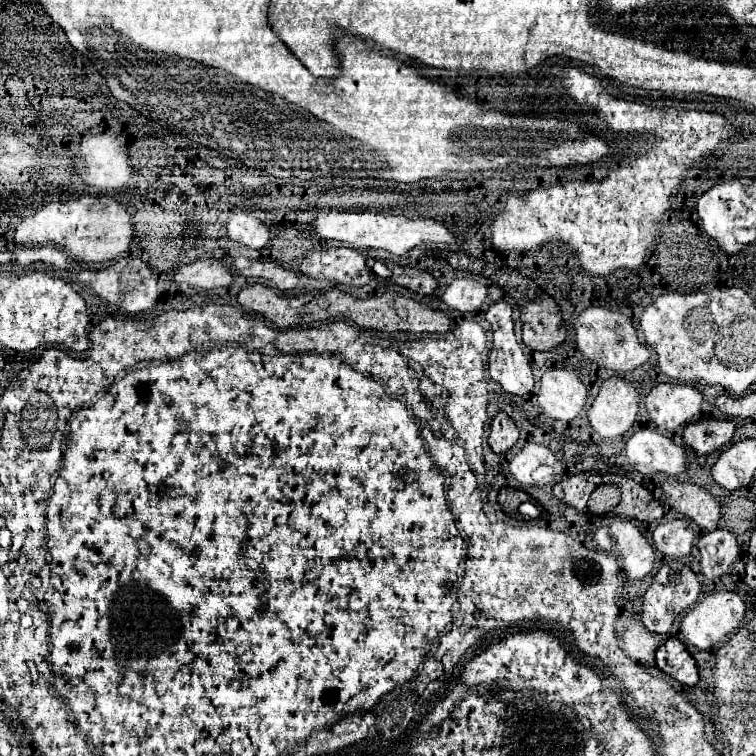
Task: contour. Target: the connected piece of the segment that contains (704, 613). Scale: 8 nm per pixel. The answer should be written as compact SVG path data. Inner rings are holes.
M717 592L699 602L681 622L681 634L699 650L709 650L745 618L745 604L735 592Z

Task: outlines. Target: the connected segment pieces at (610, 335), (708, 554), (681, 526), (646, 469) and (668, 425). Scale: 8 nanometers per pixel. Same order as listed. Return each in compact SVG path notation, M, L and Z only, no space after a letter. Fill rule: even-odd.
M591 306L579 314L575 322L575 340L577 340L579 350L589 360L597 362L603 368L611 368L619 374L641 366L649 358L649 348L639 342L631 320L621 312L613 312L601 306Z
M715 530L699 540L701 570L709 580L719 578L727 572L733 560L740 555L740 547L733 534L725 530Z
M685 518L661 522L653 530L655 548L659 552L663 552L665 556L675 558L675 560L691 554L691 550L695 546L695 538L697 538L697 532L695 532L693 524Z
M651 428L635 432L627 440L625 452L631 466L641 474L677 476L687 470L687 448Z
M657 384L647 400L647 412L651 422L661 432L673 432L679 426L691 422L701 414L703 394L693 384Z

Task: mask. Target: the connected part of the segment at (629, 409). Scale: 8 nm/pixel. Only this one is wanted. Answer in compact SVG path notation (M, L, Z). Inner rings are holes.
M609 378L589 408L589 422L603 438L617 438L637 424L637 412L637 388L621 378Z

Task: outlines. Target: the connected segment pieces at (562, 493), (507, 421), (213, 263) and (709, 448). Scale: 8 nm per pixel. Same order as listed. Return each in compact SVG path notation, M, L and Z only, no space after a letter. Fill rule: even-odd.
M575 474L575 476L563 478L561 482L557 482L553 486L553 494L565 504L571 504L577 510L585 512L585 502L589 496L589 482L585 480L583 474Z
M499 412L491 422L491 434L489 434L491 450L497 454L507 452L517 440L519 440L517 424L513 422L513 418L509 414Z
M209 258L209 260L199 260L193 264L187 264L177 270L175 282L187 282L195 288L223 288L233 284L235 272L231 272L221 260Z
M703 418L703 422L693 422L685 428L683 440L687 446L691 446L699 456L717 452L723 444L727 444L735 432L733 420L715 420L715 418Z

